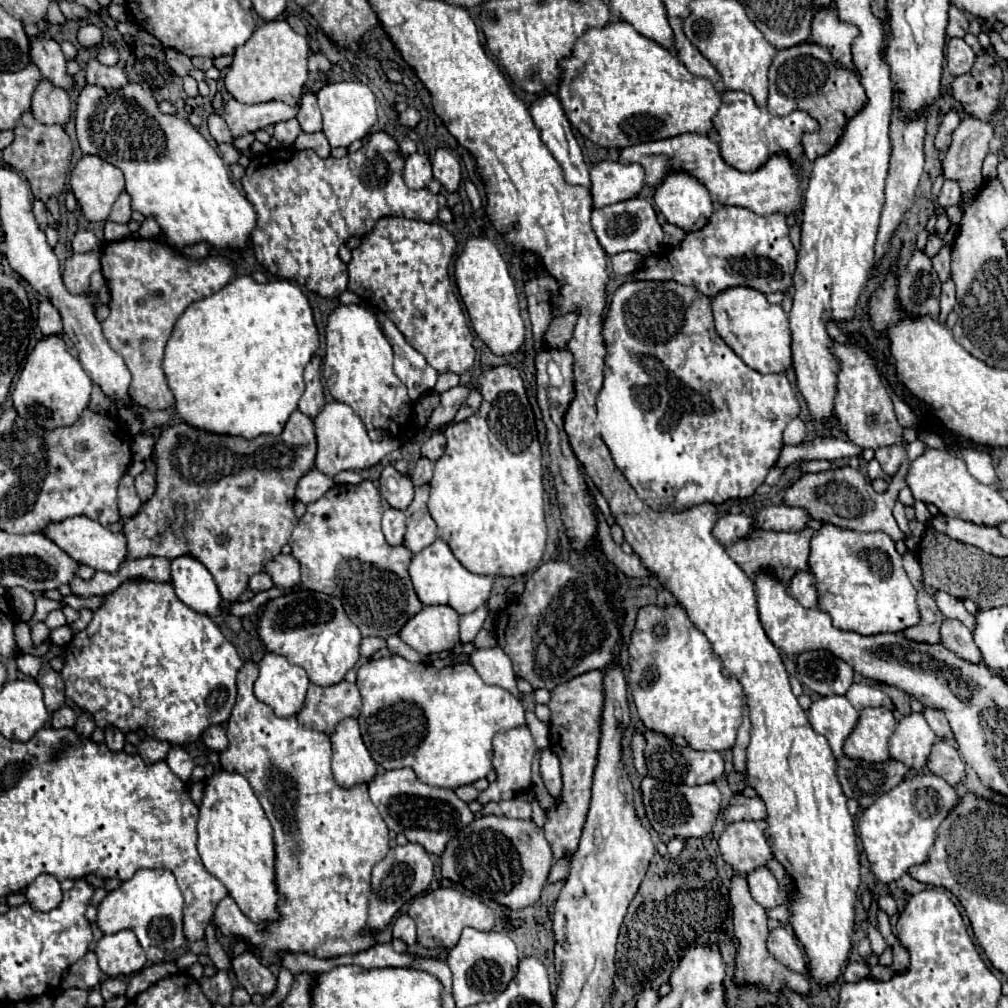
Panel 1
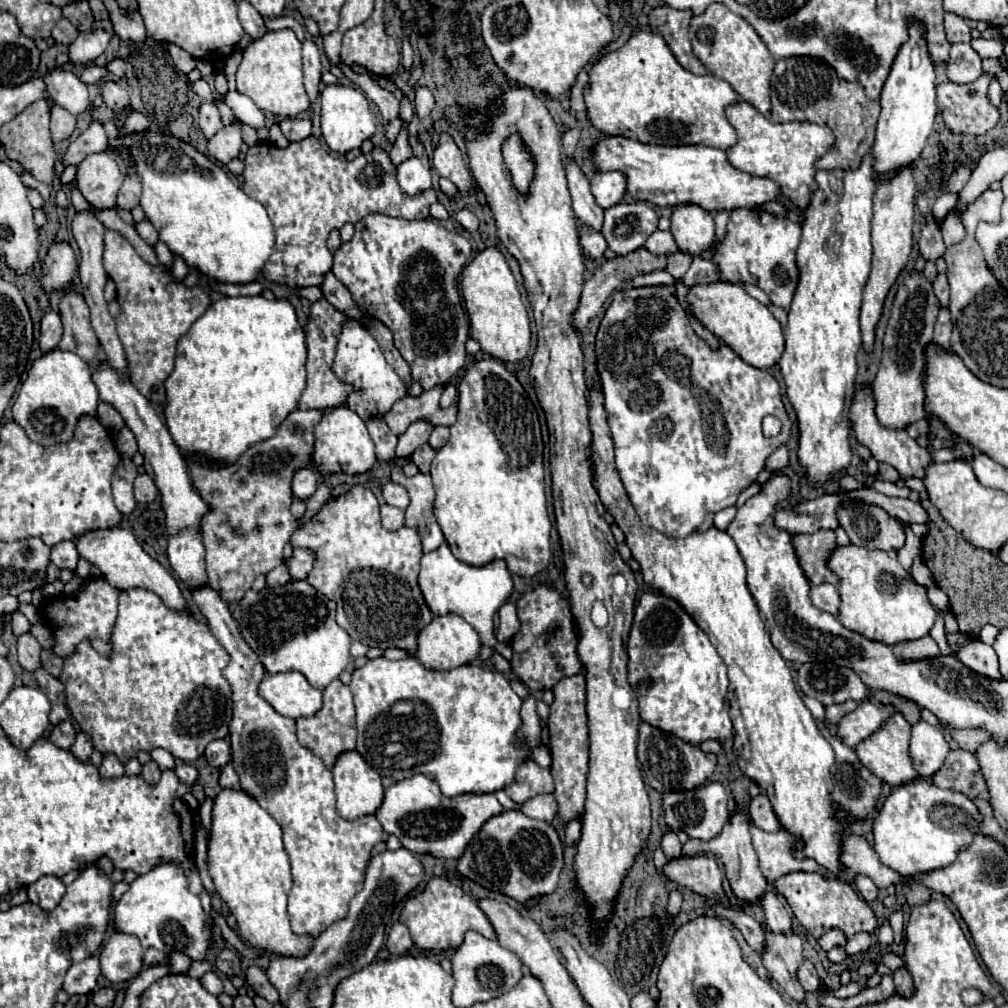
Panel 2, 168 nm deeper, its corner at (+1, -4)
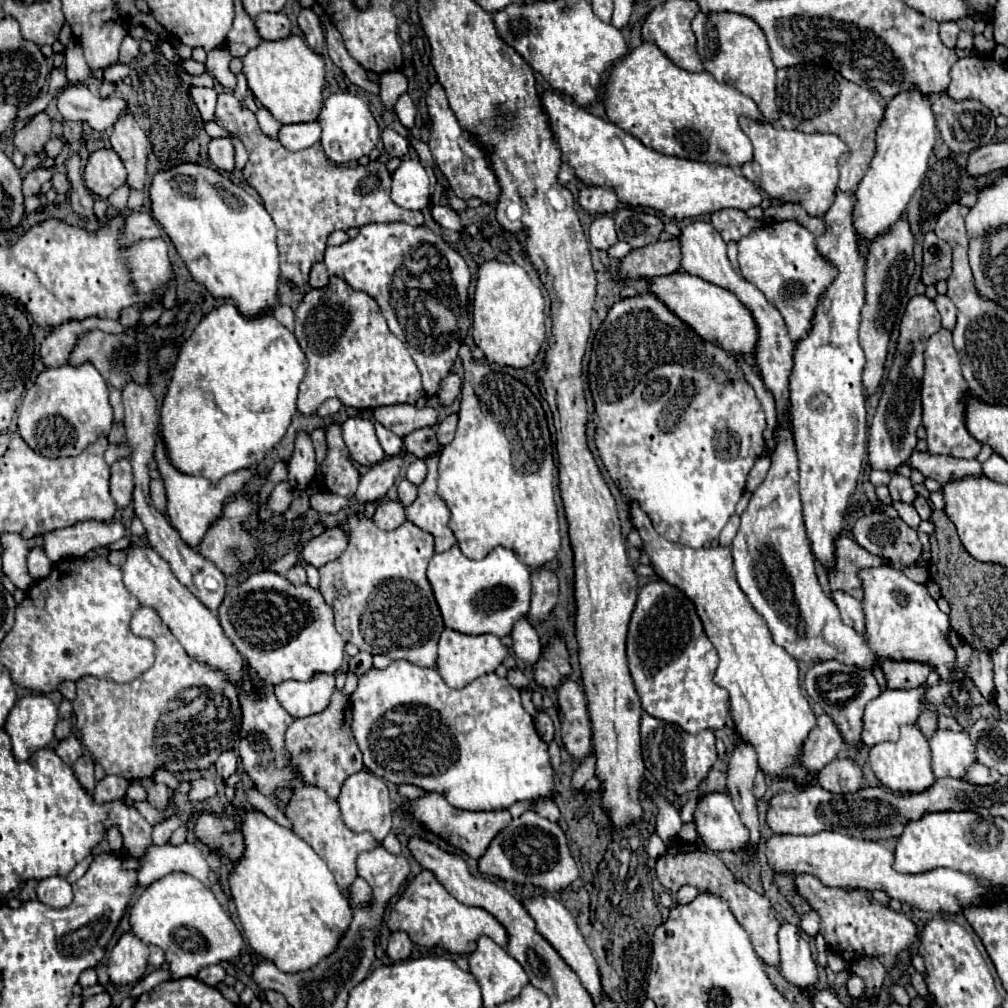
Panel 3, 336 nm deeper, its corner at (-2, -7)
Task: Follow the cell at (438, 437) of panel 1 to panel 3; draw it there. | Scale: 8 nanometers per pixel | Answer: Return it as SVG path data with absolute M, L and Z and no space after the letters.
M457 413L447 415L447 417L437 425L437 439L439 439L439 445L441 445L441 447L445 447L447 443L453 441L455 429L457 429Z

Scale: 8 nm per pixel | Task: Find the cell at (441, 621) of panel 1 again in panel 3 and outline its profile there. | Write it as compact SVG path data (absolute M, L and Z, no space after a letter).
M445 629L439 639L439 661L437 661L437 671L441 673L443 681L453 687L465 687L467 683L475 681L479 675L493 673L509 655L509 649L501 643L499 637L495 635L463 635L459 631Z

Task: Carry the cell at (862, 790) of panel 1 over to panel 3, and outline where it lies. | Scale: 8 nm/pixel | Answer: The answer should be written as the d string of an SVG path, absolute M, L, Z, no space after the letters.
M835 759L819 771L819 785L833 793L851 793L861 789L861 769L851 759Z

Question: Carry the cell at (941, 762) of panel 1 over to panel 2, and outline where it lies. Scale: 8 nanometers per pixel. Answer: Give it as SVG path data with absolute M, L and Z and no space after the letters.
M960 748L948 754L948 760L942 764L940 772L932 776L932 782L940 788L952 788L956 792L966 794L968 798L988 796L986 782L978 768L978 760L974 754L964 752Z

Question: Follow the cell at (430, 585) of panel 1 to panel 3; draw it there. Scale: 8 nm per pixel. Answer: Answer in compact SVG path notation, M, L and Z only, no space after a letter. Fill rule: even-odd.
M455 545L443 553L433 555L429 561L427 577L447 629L465 635L493 633L497 637L505 637L513 631L515 621L525 617L529 611L531 571L517 559L511 549L495 547L485 559L475 561L465 557ZM507 597L513 597L513 603L509 603Z

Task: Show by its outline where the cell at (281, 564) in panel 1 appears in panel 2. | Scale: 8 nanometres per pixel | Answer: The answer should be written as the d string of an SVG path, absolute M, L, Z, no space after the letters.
M294 548L294 554L284 562L288 572L290 572L290 576L292 576L290 582L304 580L308 576L308 572L312 570L312 562L314 562L312 552L302 550L302 548Z

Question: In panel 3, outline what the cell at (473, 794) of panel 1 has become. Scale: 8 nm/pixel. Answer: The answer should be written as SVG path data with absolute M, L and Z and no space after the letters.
M565 681L559 687L559 707L563 745L577 761L583 761L591 753L591 721L585 693L575 681Z

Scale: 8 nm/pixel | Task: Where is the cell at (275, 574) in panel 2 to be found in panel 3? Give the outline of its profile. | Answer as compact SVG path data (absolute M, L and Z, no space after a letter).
M301 565L291 567L285 577L287 577L293 585L305 585L305 583L307 583L307 573L305 573L305 567L301 567Z

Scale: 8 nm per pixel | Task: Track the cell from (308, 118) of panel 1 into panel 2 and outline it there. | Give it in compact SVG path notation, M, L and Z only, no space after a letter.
M308 38L302 46L304 56L304 88L308 92L310 102L318 98L318 86L320 86L320 52L316 48L316 42Z

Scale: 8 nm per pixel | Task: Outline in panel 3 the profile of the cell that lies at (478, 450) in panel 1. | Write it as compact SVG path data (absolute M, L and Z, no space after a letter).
M473 359L473 363L463 363L465 367L465 381L463 381L463 389L461 389L461 409L459 409L459 427L455 433L455 439L445 445L441 449L441 459L439 459L439 479L437 479L437 493L441 495L441 499L447 503L447 507L451 509L451 521L449 527L453 529L457 543L461 547L461 551L469 557L469 559L483 559L493 547L501 545L507 547L511 551L517 553L517 557L531 569L539 569L545 563L553 561L559 547L561 547L561 537L559 537L559 519L557 519L557 505L555 505L555 493L553 493L553 447L551 447L551 433L547 427L547 419L545 419L545 411L539 403L539 399L517 379L513 379L507 373L501 371L493 371L489 365L481 365Z

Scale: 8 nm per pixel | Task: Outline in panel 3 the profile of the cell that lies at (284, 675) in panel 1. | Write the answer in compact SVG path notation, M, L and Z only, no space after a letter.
M313 675L309 681L283 681L281 685L275 685L275 695L279 703L295 719L325 711L331 701L333 691L335 691L335 675Z

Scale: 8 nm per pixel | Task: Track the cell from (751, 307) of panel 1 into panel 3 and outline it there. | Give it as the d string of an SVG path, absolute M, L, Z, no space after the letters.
M675 271L671 275L661 275L655 279L647 279L649 291L671 307L671 313L679 315L683 323L687 323L697 335L705 341L715 343L729 353L753 353L757 345L757 325L747 311L747 307L727 289L707 283L695 275L687 275L685 271Z

